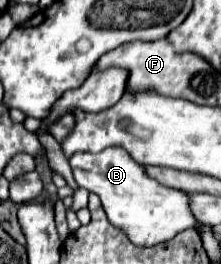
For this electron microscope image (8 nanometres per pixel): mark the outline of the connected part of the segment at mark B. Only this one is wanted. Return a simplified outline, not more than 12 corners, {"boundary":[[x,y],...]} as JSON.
{"boundary":[[115,147],[75,153],[77,185],[139,247],[201,225],[187,193]]}

